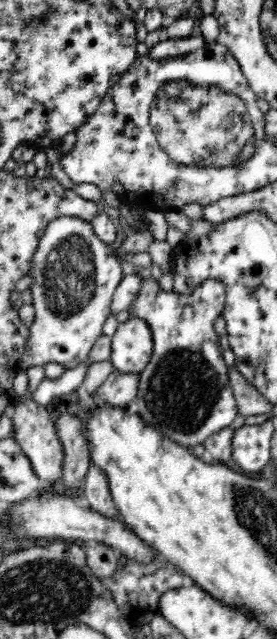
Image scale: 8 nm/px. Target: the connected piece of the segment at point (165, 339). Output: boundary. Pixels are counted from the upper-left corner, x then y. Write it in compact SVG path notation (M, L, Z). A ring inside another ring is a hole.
M153 277L150 280L144 280L142 283L142 289L138 299L133 303L133 306L129 309L129 312L132 314L132 317L139 318L142 317L149 326L151 326L151 331L153 334L153 355L151 362L147 365L147 368L141 372L140 381L138 385L138 393L134 401L139 406L137 409L138 414L149 424L151 427L155 428L159 433L170 437L174 442L181 444L182 446L188 445L199 445L202 444L205 439L210 435L229 427L235 417L238 414L238 403L236 402L236 397L234 396L233 390L231 389L229 382L229 371L228 366L225 364L223 357L221 357L221 349L217 342L217 334L213 329L213 321L219 315L222 315L225 307L225 287L221 282L216 280L209 279L201 282L197 290L193 291L192 295L178 295L177 293L171 292L166 293L161 289L159 283L153 280Z

